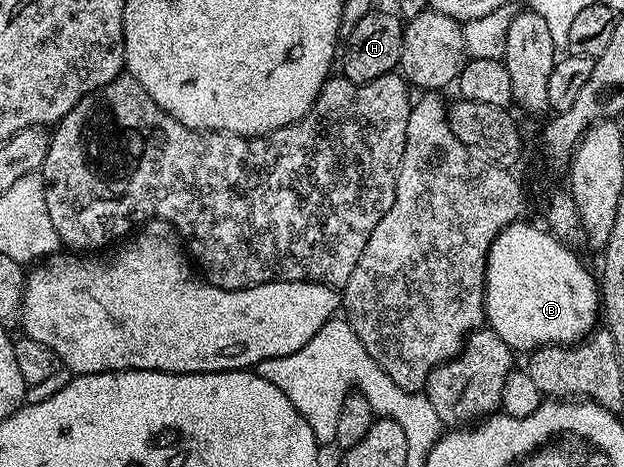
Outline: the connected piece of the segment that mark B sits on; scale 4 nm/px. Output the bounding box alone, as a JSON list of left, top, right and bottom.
[484,220,602,352]

